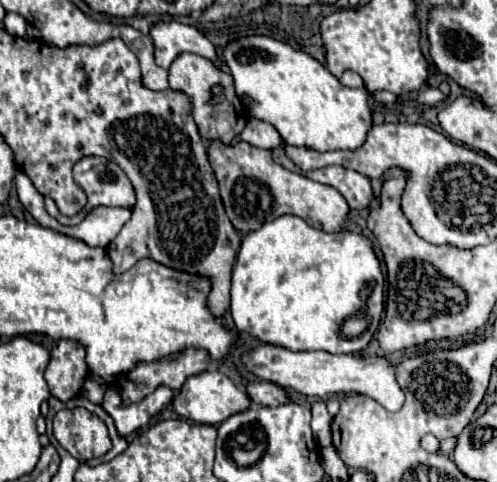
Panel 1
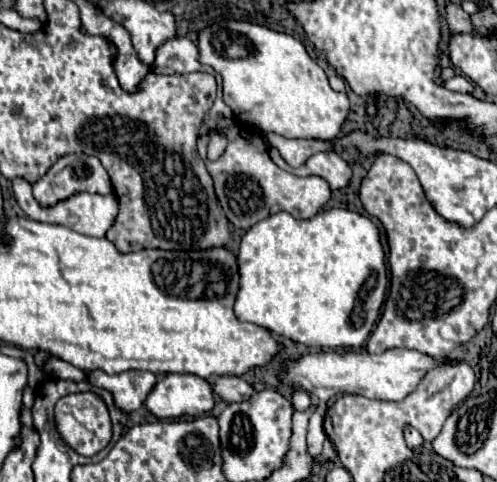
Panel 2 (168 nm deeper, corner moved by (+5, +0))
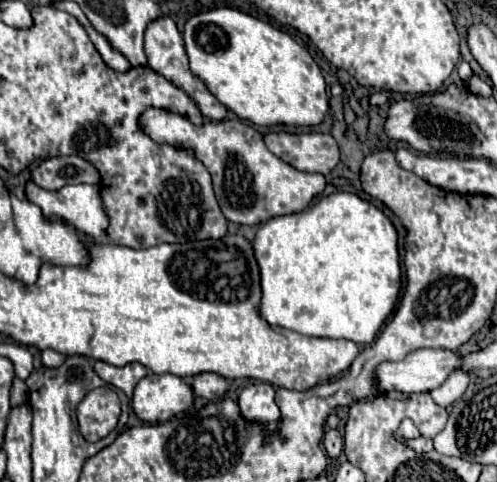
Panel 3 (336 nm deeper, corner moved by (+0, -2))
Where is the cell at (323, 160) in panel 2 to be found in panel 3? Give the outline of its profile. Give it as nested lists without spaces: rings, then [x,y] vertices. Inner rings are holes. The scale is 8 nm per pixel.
[[[269,133],[265,137],[265,143],[269,151],[275,153],[279,159],[305,173],[329,175],[341,161],[335,139],[323,133]]]

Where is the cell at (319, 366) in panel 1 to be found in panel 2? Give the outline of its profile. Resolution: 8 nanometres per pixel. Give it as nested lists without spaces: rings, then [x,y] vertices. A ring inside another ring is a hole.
[[[392,349],[382,355],[362,353],[316,353],[304,355],[300,361],[288,363],[288,373],[282,375],[284,383],[292,383],[302,387],[304,391],[316,395],[320,399],[315,413],[311,416],[307,433],[307,449],[312,457],[321,454],[323,443],[327,436],[324,430],[324,418],[327,411],[326,401],[336,393],[358,393],[370,399],[384,399],[384,401],[400,401],[410,395],[420,379],[436,367],[436,361],[420,351],[414,349]]]

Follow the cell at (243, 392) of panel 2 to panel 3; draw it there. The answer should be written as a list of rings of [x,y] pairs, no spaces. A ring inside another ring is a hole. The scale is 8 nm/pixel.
[[[215,373],[195,375],[193,381],[191,381],[191,385],[193,385],[195,395],[205,397],[209,401],[221,401],[225,397],[225,393],[229,391],[227,379],[221,377],[221,375],[215,375]]]

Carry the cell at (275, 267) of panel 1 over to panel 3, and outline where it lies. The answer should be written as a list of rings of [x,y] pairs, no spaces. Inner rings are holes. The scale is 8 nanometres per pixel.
[[[333,193],[303,213],[261,223],[253,251],[261,273],[259,315],[269,325],[369,345],[399,297],[397,231],[383,211],[353,193]]]

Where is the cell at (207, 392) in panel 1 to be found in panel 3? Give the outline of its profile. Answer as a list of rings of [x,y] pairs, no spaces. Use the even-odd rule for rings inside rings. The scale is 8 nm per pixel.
[[[149,373],[135,387],[133,411],[143,421],[165,423],[177,413],[187,411],[193,401],[193,387],[185,379],[173,373]]]

